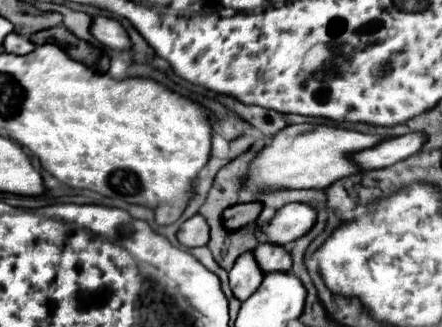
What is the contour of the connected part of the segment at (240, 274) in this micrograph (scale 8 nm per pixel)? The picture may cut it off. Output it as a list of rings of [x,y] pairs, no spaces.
[[[252,251],[242,253],[236,259],[236,263],[228,275],[230,275],[230,287],[240,301],[246,301],[258,289],[258,285],[262,283],[262,277],[264,277],[258,271],[258,263],[254,263]]]

